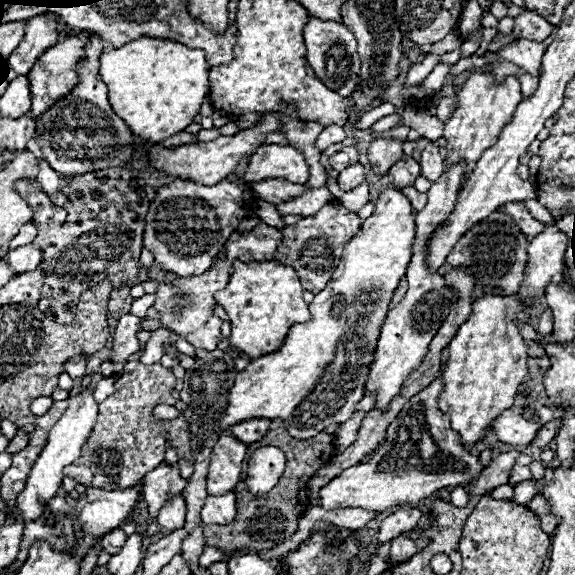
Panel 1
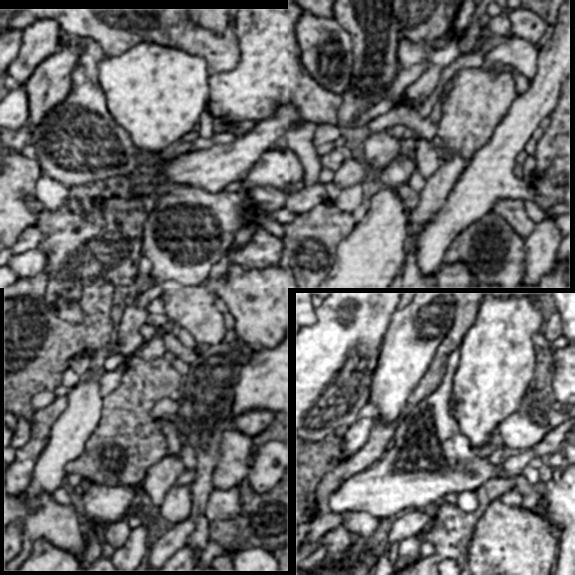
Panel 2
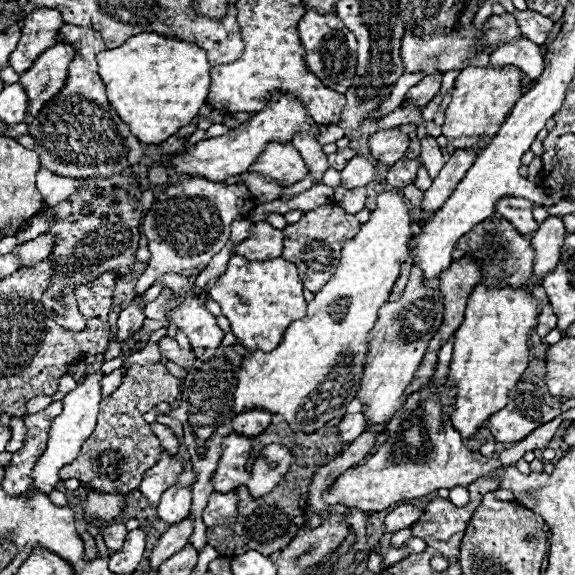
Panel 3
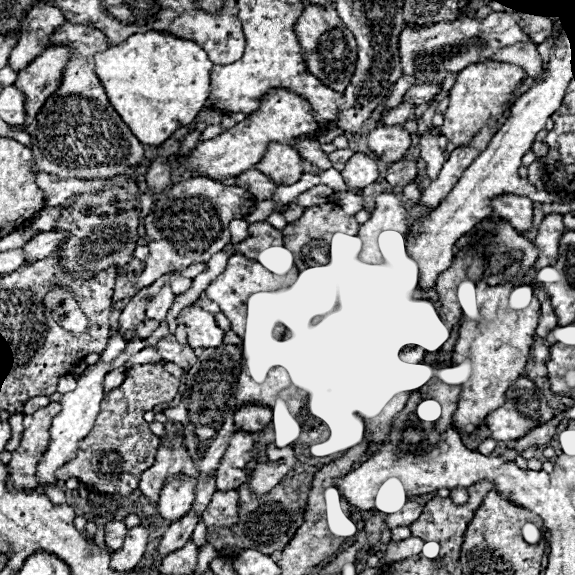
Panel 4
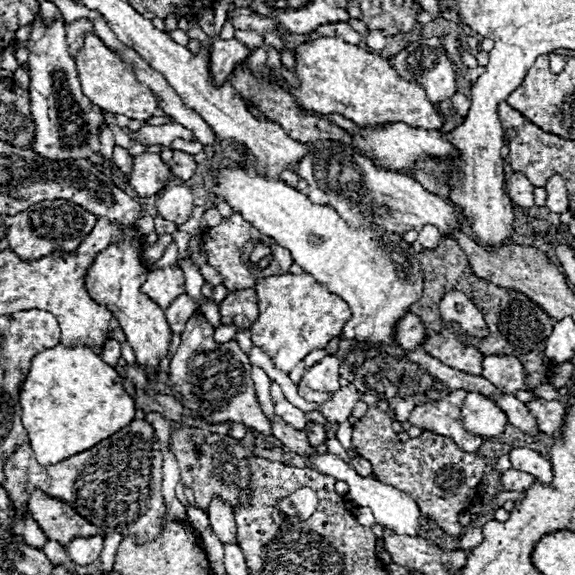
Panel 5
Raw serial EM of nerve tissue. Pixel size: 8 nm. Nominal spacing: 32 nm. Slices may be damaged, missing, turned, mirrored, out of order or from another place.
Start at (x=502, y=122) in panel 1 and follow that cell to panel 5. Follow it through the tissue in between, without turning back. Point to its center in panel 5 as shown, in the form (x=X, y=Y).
(x=108, y=81)

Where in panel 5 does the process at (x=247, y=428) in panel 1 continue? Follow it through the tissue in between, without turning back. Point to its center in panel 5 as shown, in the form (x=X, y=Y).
(x=411, y=334)

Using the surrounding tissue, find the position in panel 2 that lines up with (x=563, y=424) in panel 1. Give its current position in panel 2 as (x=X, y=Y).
(x=571, y=429)

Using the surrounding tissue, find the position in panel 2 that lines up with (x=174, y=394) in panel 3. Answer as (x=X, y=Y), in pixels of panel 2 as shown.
(x=177, y=389)

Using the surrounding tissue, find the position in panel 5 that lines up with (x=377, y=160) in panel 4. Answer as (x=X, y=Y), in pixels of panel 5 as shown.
(x=168, y=188)

